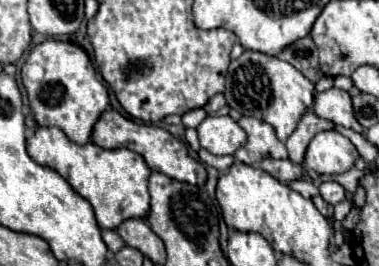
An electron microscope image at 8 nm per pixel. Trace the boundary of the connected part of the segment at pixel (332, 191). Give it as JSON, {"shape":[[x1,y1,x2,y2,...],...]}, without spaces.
{"shape":[[324,182,320,186,320,196,328,202,328,204,338,204,346,198,346,190,338,184,338,182]]}

